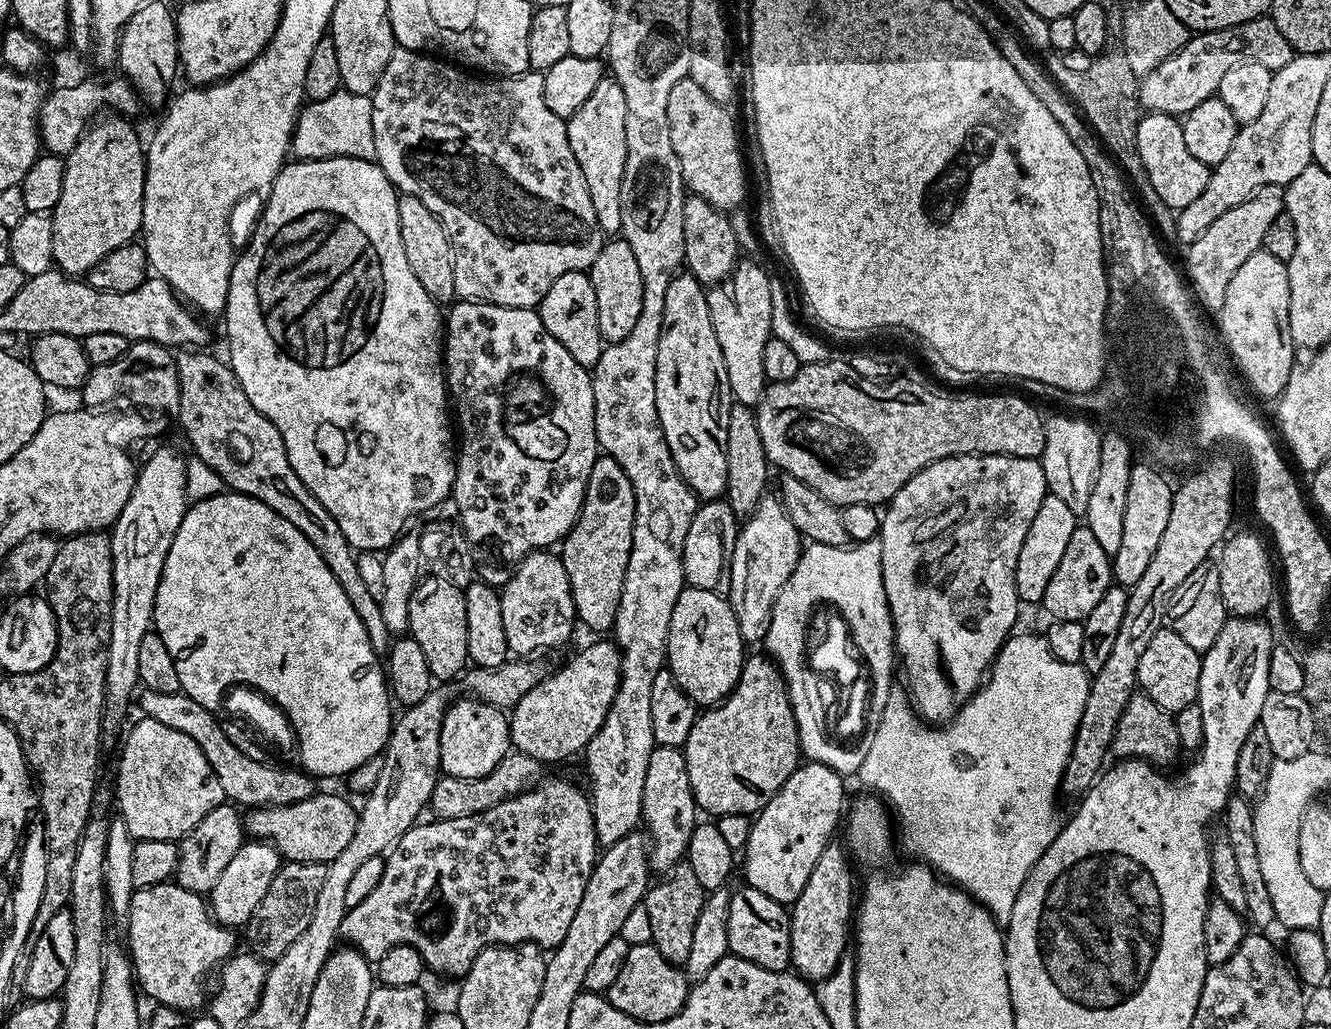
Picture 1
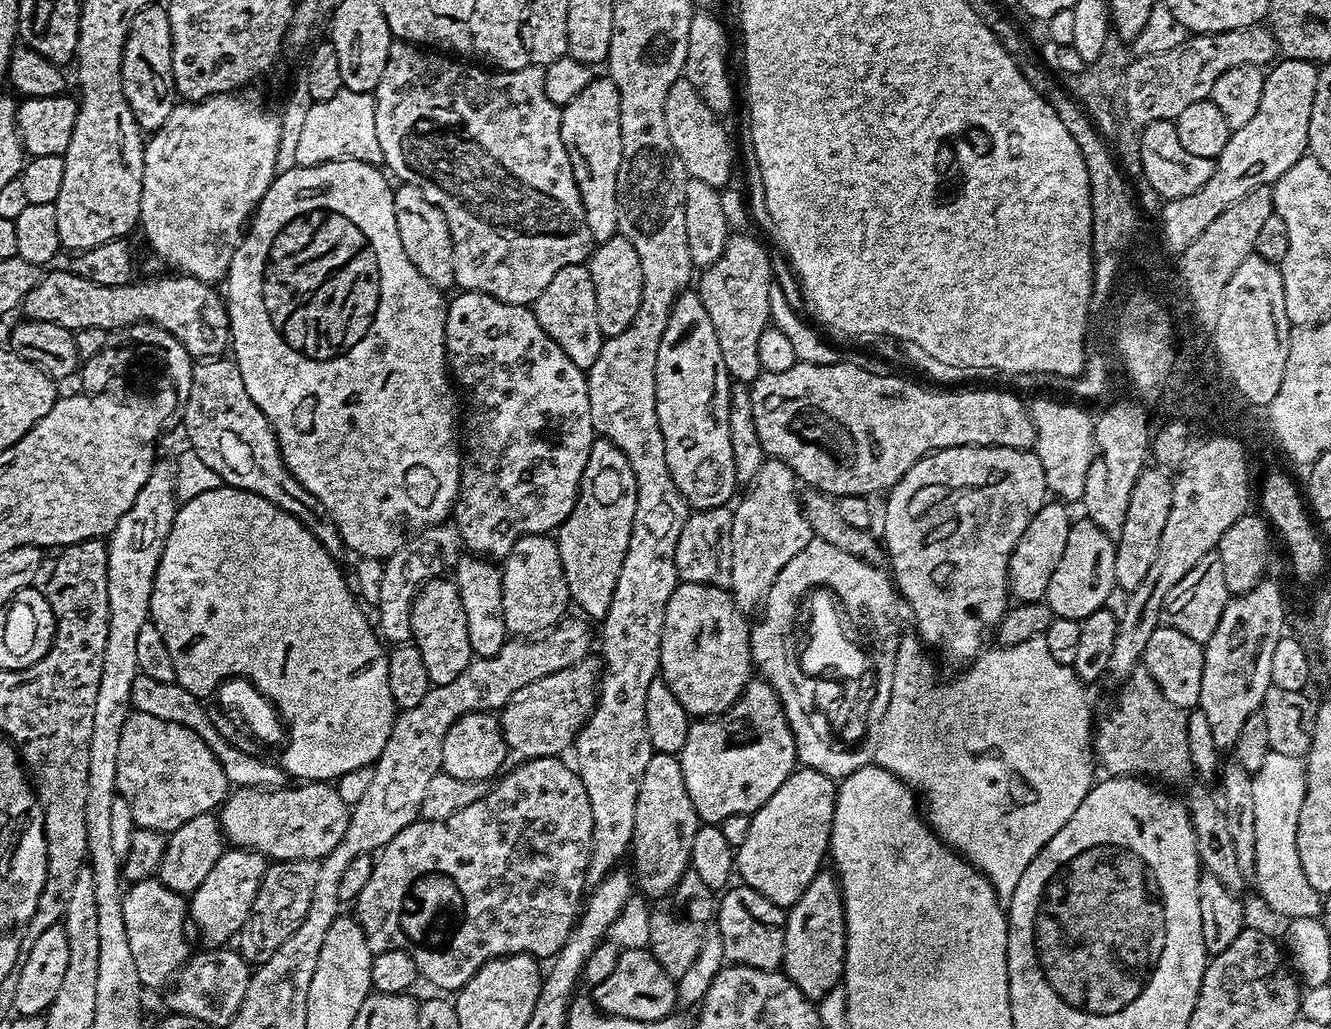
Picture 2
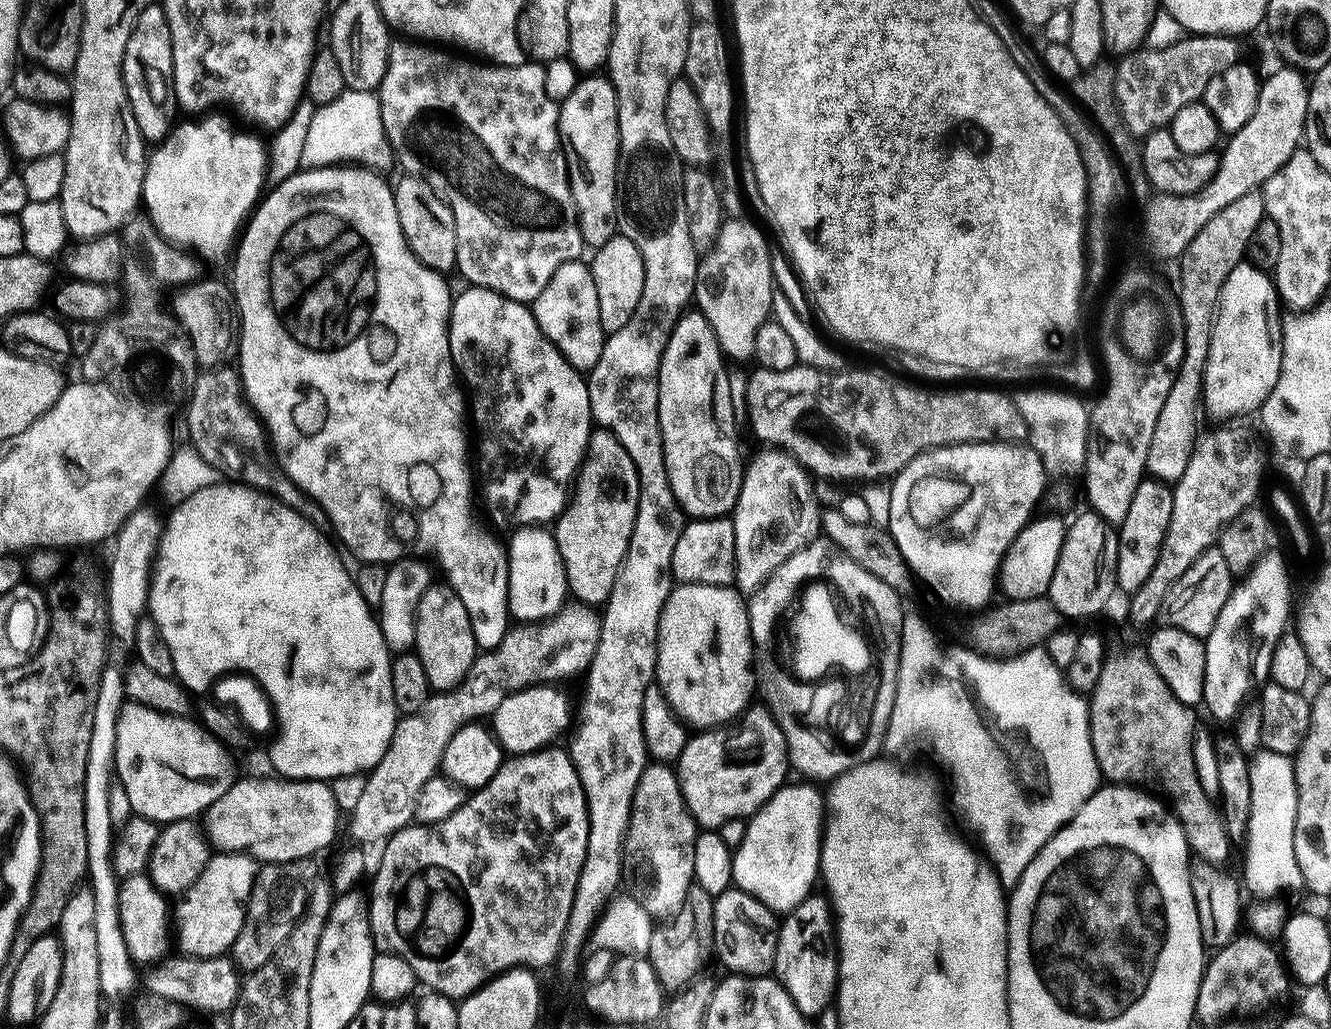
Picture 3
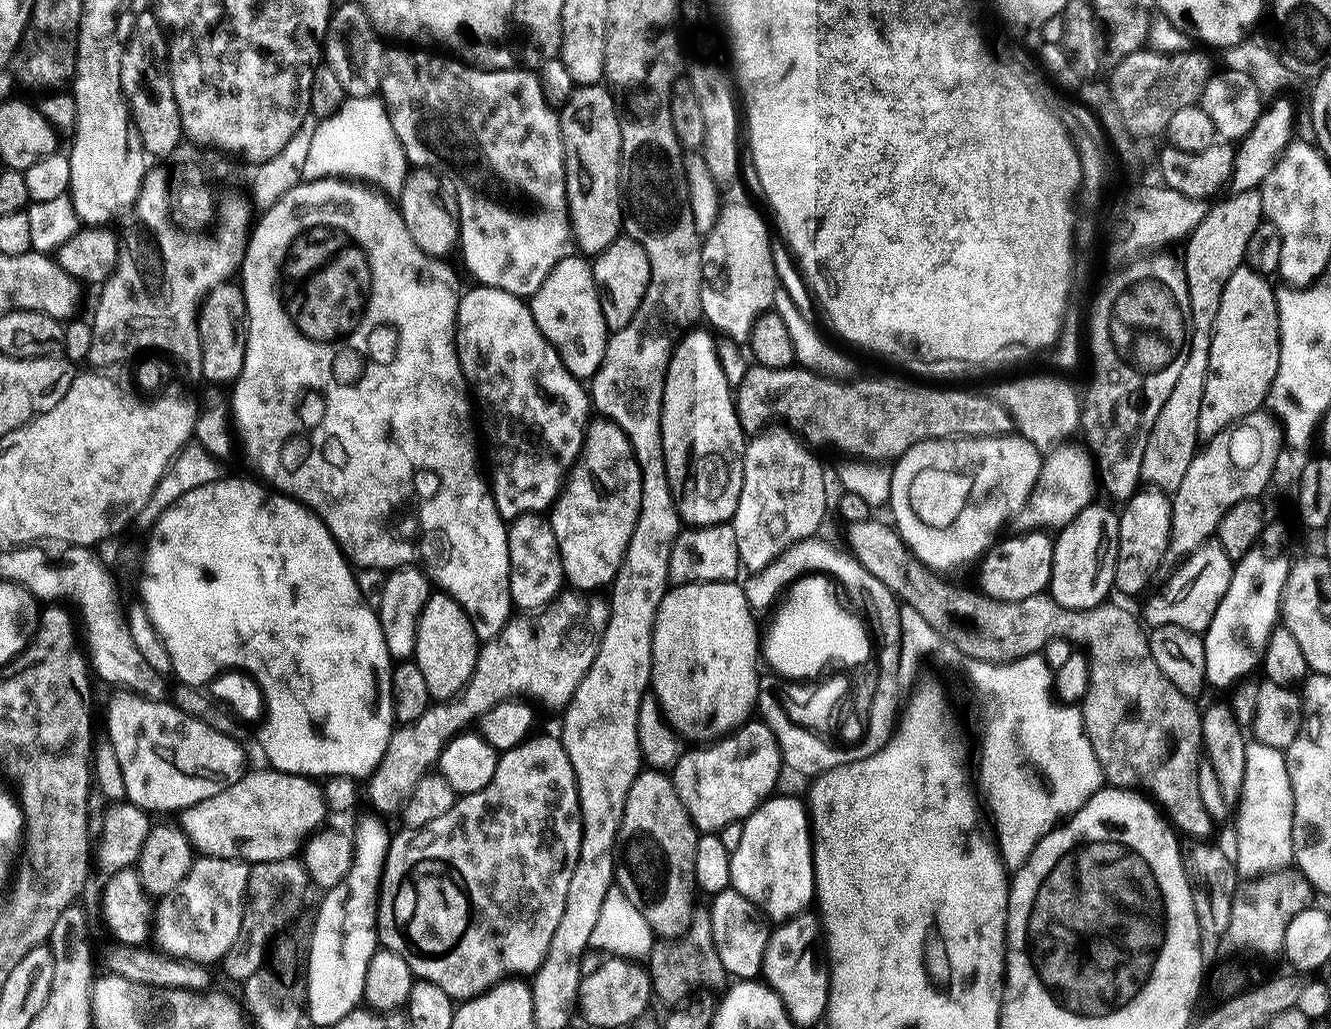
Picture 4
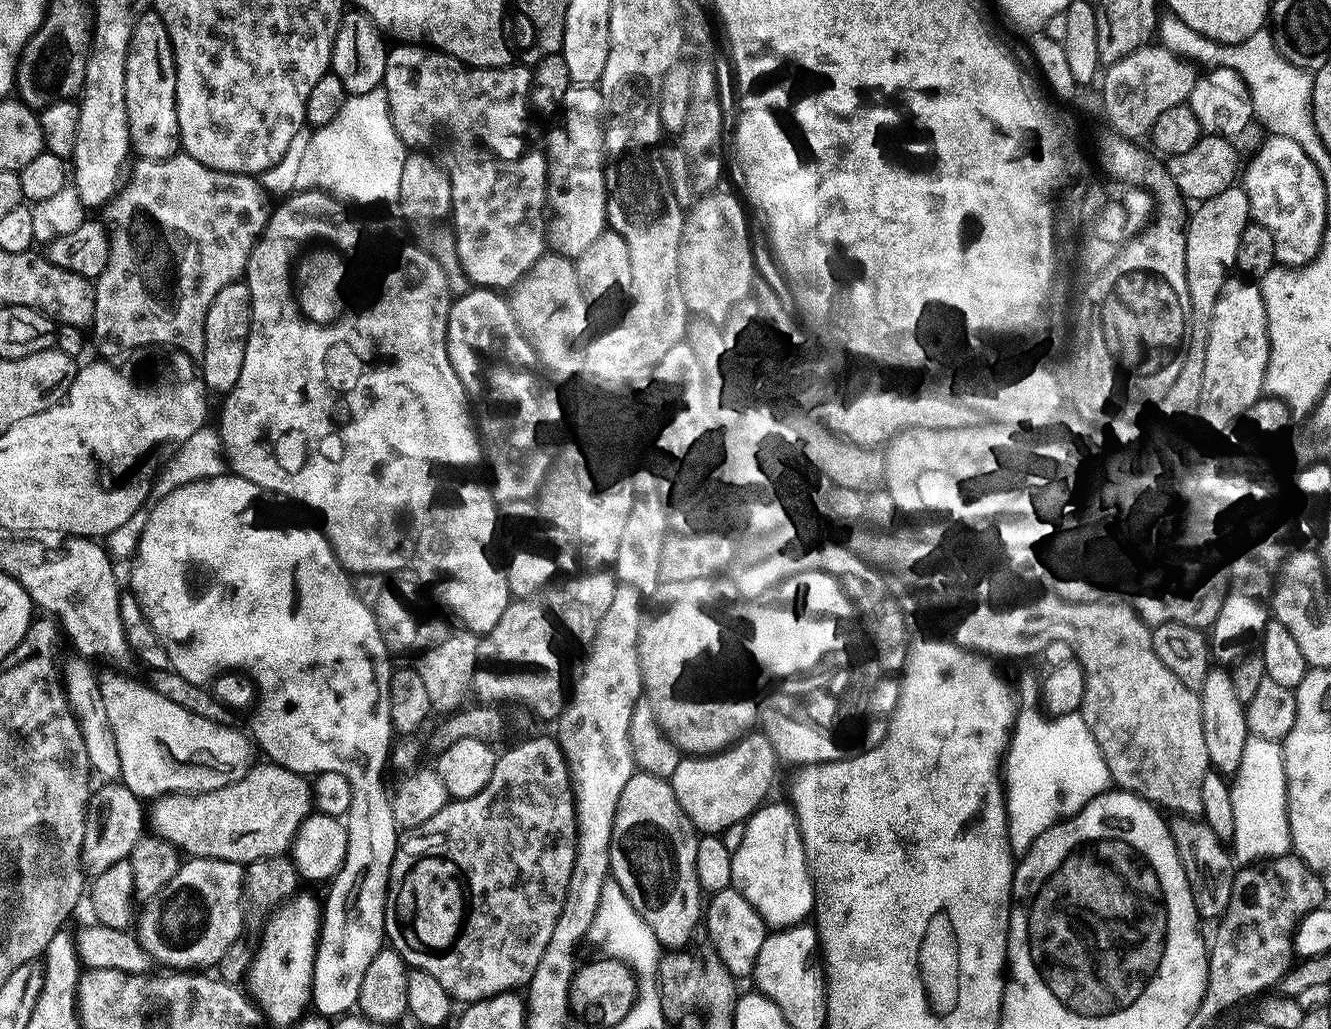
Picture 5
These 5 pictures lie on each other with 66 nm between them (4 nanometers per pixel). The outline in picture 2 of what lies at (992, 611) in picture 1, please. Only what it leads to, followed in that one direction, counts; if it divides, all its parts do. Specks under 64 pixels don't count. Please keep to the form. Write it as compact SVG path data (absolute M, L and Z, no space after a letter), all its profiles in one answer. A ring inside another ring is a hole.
M947 448L923 456L916 465L920 472L913 469L907 472L890 489L886 500L896 500L896 504L900 504L900 492L904 492L904 496L908 496L904 504L912 504L912 496L916 496L916 504L920 504L920 520L912 516L912 508L908 508L908 512L896 508L896 536L892 536L892 528L883 528L882 540L890 564L892 560L894 583L907 611L909 608L916 619L914 628L920 639L929 649L941 648L946 655L968 662L981 651L984 631L995 629L1010 607L1010 554L1014 546L1018 546L1022 530L1030 526L1034 514L1038 514L1049 499L1046 474L1035 451L1023 448ZM931 472L936 472L936 480Z

